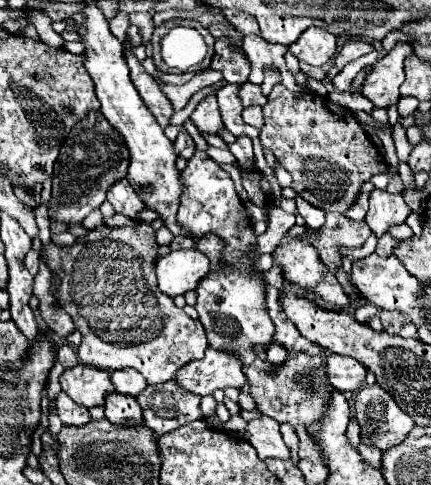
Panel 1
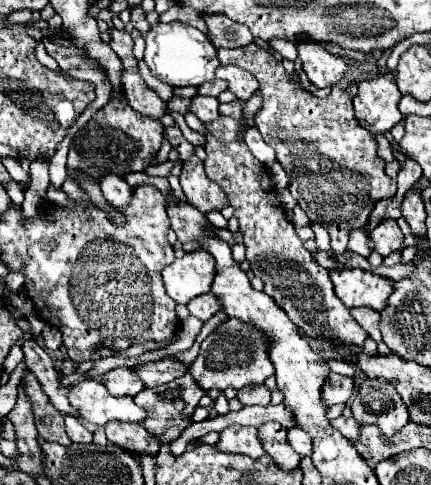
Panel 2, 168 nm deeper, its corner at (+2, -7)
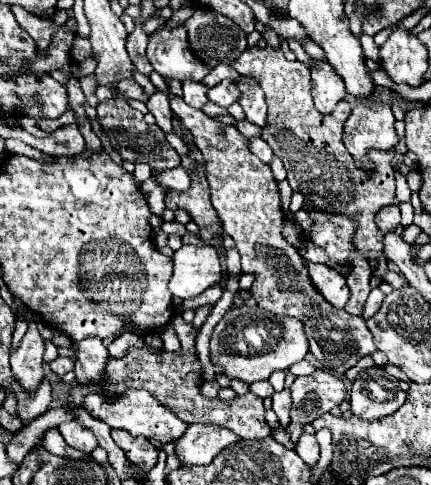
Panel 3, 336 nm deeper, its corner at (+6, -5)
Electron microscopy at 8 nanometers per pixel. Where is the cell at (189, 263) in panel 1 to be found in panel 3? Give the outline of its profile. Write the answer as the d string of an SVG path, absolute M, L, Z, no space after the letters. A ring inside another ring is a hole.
M182 246L174 252L172 264L174 274L168 288L176 298L194 298L222 278L218 252L212 246Z

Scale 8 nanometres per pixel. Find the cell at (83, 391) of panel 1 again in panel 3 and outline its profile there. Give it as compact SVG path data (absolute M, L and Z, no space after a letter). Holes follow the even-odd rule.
M126 390L120 398L116 398L112 402L104 394L88 394L84 398L84 408L94 418L104 420L112 428L128 430L134 436L154 438L154 440L160 440L162 444L178 440L184 434L184 430L188 428L186 422L182 422L172 410L166 410L166 406L162 402L158 402L152 394L148 394L148 390Z

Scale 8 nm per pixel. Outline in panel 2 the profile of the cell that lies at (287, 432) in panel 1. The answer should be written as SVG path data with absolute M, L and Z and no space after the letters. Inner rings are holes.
M290 428L288 430L288 444L300 456L310 456L310 452L312 452L312 440L310 440L310 436L304 430L300 430L300 428Z

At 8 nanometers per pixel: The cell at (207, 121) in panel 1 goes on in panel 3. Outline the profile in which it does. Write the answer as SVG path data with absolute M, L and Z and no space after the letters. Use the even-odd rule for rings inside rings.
M182 82L184 88L184 102L192 108L202 108L208 102L208 86L202 82Z

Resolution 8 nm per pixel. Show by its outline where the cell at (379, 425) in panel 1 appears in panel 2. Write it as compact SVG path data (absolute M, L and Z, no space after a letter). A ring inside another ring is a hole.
M366 378L350 408L358 408L358 420L364 424L376 424L384 436L392 436L392 432L398 432L410 420L402 398L392 384L384 380Z

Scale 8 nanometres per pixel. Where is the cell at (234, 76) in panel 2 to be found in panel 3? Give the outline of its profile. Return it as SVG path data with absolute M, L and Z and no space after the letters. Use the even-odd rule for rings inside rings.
M242 78L238 82L238 90L242 92L240 106L246 112L246 118L256 124L256 126L266 126L266 102L264 102L264 92L252 78Z

